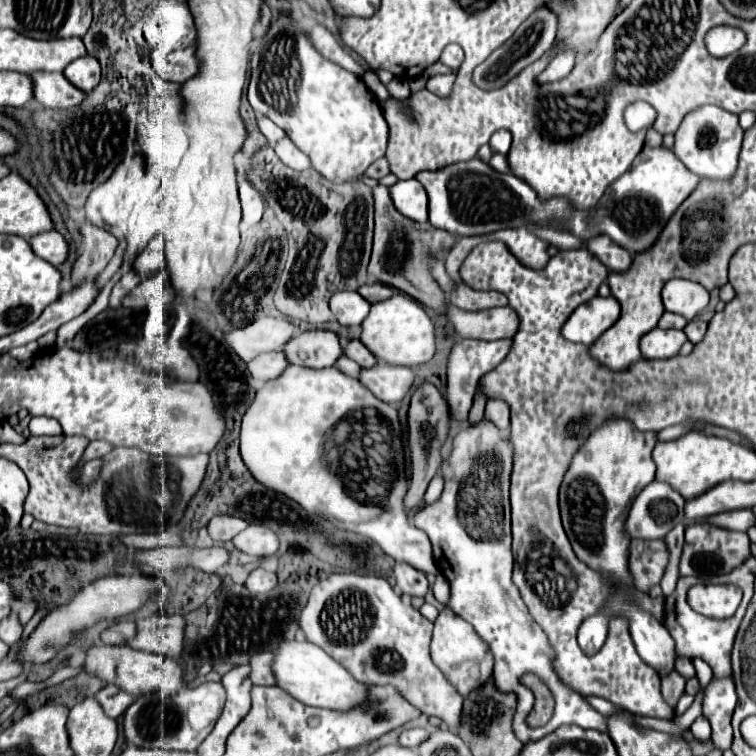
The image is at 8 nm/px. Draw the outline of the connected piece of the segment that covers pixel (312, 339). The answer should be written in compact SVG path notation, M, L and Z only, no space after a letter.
M305 331L285 345L285 355L291 365L311 367L311 369L323 369L335 365L335 361L341 357L343 349L339 343L339 337L331 331Z

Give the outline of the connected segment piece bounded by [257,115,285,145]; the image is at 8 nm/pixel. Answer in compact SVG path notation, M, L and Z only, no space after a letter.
M263 115L257 117L257 127L259 127L259 131L267 137L267 141L269 141L271 145L285 135L285 131L283 131L281 127L277 127L271 119L267 119L267 117L263 117Z

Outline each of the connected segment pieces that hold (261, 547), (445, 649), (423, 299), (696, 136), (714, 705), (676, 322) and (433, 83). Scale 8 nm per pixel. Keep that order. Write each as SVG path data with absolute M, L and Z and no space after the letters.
M249 525L247 531L241 531L231 543L235 549L253 557L275 555L279 549L277 535L263 525Z
M445 607L435 619L431 639L431 659L463 697L467 697L473 689L483 687L483 683L487 683L493 675L493 653L489 645L475 633L475 629L465 619L455 615L449 607Z
M379 185L373 189L375 195L375 239L373 239L373 255L369 263L369 275L373 275L379 283L391 285L415 301L419 301L425 307L431 307L437 313L447 313L447 299L439 283L429 271L431 259L437 253L449 253L449 249L455 245L457 235L451 235L443 229L435 229L429 223L421 225L405 215L401 215L391 197L389 189Z
M703 105L685 115L675 137L677 157L701 179L731 179L735 175L743 143L743 129L739 127L735 113L729 113L717 105Z
M713 679L705 689L703 715L709 719L713 729L713 745L719 751L727 751L733 741L731 715L737 705L737 693L733 679Z
M665 311L663 317L659 319L661 329L683 329L685 325L687 325L687 321L681 315L675 315L675 313L669 313L669 311Z
M455 73L449 75L435 75L427 81L427 89L439 97L447 97L447 93L451 93L451 87L455 83Z

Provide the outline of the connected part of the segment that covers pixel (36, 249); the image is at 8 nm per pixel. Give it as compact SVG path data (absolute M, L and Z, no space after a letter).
M45 231L39 235L33 235L29 239L29 245L35 255L49 261L51 265L59 265L67 259L67 243L57 231Z

